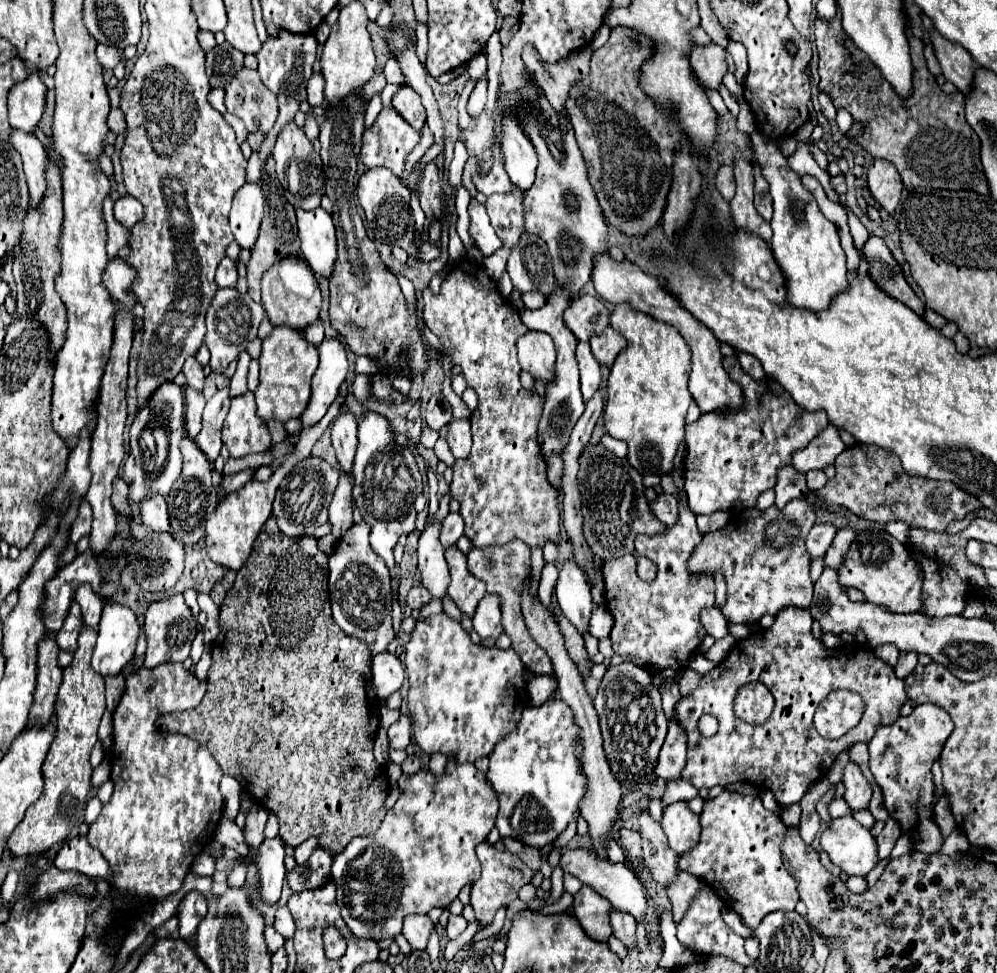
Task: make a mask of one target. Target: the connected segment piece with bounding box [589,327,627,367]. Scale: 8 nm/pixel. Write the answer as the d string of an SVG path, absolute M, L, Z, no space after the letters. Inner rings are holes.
M611 327L605 329L605 333L601 333L601 335L593 335L589 339L589 343L591 343L593 357L601 365L607 365L607 367L613 365L617 355L627 347L627 341L623 337L619 337L619 333L615 333Z

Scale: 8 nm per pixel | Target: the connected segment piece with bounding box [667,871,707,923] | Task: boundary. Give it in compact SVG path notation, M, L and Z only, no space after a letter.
M683 871L681 877L677 877L677 881L667 889L669 901L673 905L673 919L675 919L675 923L679 923L683 919L683 915L689 909L691 901L699 895L699 891L703 887L707 887L705 881L701 881L699 877Z

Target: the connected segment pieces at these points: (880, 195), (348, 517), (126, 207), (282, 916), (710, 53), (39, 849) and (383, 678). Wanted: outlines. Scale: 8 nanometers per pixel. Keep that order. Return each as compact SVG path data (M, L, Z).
M875 159L869 165L867 179L869 179L869 191L875 197L875 201L885 211L893 213L899 205L901 191L903 191L903 183L897 177L897 169L893 169L893 165L889 165L887 161Z
M339 471L339 485L335 489L333 501L329 505L329 523L333 525L333 537L341 539L341 535L353 525L353 501L351 501L351 477L345 471Z
M125 195L125 197L119 197L115 201L115 207L113 207L113 213L115 213L115 219L125 225L125 227L133 227L137 225L137 221L143 219L143 205L131 197L131 195Z
M279 907L277 909L277 915L275 915L275 929L285 937L285 939L289 939L289 937L293 937L293 933L295 933L295 923L293 923L293 917L291 917L291 913L289 913L289 909L287 907Z
M719 45L693 49L691 65L699 81L713 91L719 91L719 87L723 85L723 77L729 73L729 67L725 61L725 49Z
M83 625L79 633L77 651L73 653L73 661L69 667L63 669L63 683L55 705L57 711L55 739L43 761L45 789L39 801L27 809L25 819L7 841L7 847L15 855L33 855L49 851L51 847L69 839L71 831L77 829L77 825L81 823L93 773L89 765L89 753L97 743L97 729L105 711L105 681L103 675L91 667L95 637L97 637L95 629Z
M381 653L371 661L371 685L379 699L389 697L403 685L405 669L395 653Z

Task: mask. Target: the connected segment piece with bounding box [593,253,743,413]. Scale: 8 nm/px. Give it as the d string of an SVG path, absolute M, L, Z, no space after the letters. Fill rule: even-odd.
M607 253L595 257L595 265L593 265L593 285L595 291L609 303L619 305L619 303L627 303L637 311L643 311L647 315L651 315L657 321L663 321L671 327L675 327L681 337L685 339L685 343L691 349L693 355L693 373L689 377L689 391L693 395L693 399L699 403L701 411L713 411L713 409L725 409L725 407L741 407L743 401L743 393L741 387L737 383L733 383L729 379L729 375L725 373L721 361L723 355L719 351L717 345L717 337L711 333L711 329L707 329L699 319L695 319L687 309L683 309L679 305L679 301L673 299L673 295L663 289L659 285L659 281L653 275L643 273L635 263L631 261L623 261L617 263L613 261Z

